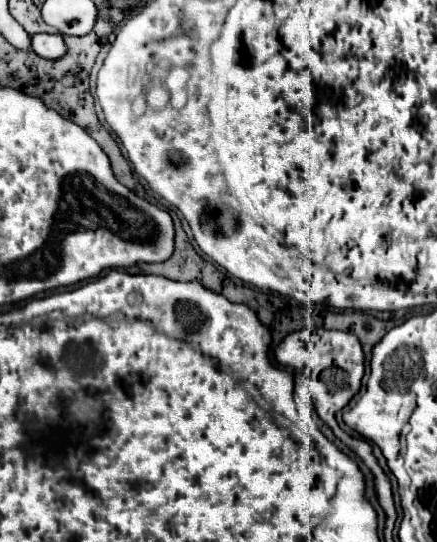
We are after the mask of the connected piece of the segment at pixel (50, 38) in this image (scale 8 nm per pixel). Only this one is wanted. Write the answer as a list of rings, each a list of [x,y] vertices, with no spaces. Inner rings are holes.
[[[39,33],[39,35],[31,35],[31,49],[45,59],[57,59],[63,57],[67,47],[63,43],[61,35],[49,35],[49,33]]]

